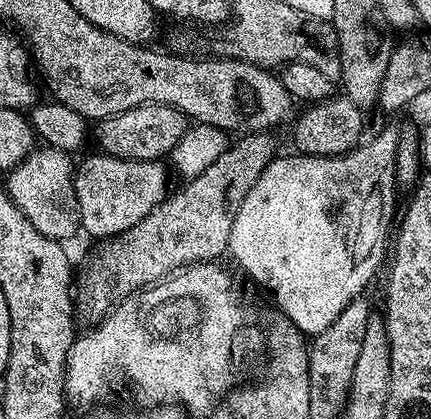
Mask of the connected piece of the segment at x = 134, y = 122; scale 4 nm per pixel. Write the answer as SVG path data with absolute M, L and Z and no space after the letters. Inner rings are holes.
M136 105L130 111L105 117L95 126L94 141L111 157L123 157L129 161L155 161L171 154L172 148L182 139L186 130L186 118L172 105Z

